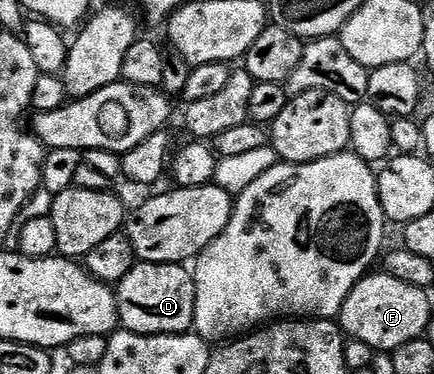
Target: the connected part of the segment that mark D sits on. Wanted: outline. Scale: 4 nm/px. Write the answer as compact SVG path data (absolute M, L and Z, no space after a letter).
M135 263L132 270L116 285L118 319L127 332L145 336L167 336L189 332L196 314L194 273L181 264Z

